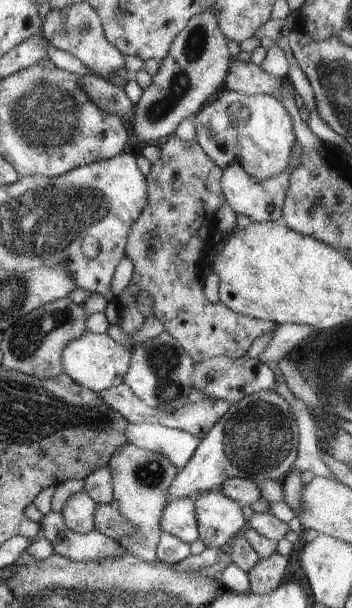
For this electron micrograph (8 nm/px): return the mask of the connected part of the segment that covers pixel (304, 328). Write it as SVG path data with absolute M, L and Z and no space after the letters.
M281 324L275 330L267 349L259 356L259 359L268 365L276 365L281 359L297 347L299 341L303 341L315 327L303 324Z

